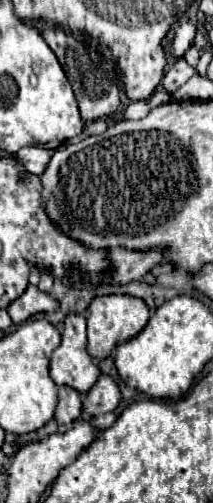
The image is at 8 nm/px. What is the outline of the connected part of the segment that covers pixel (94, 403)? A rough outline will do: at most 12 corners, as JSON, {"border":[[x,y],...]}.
{"border":[[100,375],[82,397],[88,415],[110,413],[120,389],[110,375]]}

